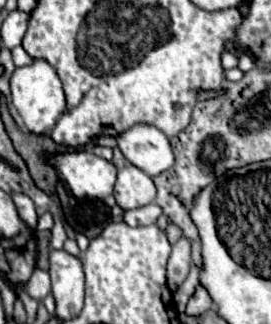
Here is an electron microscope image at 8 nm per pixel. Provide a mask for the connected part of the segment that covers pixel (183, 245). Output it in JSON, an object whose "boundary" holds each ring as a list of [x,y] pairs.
{"boundary":[[[183,237],[173,245],[173,253],[167,265],[167,283],[173,293],[185,281],[185,277],[189,275],[189,269],[191,269],[191,245],[189,245],[189,239]]]}

